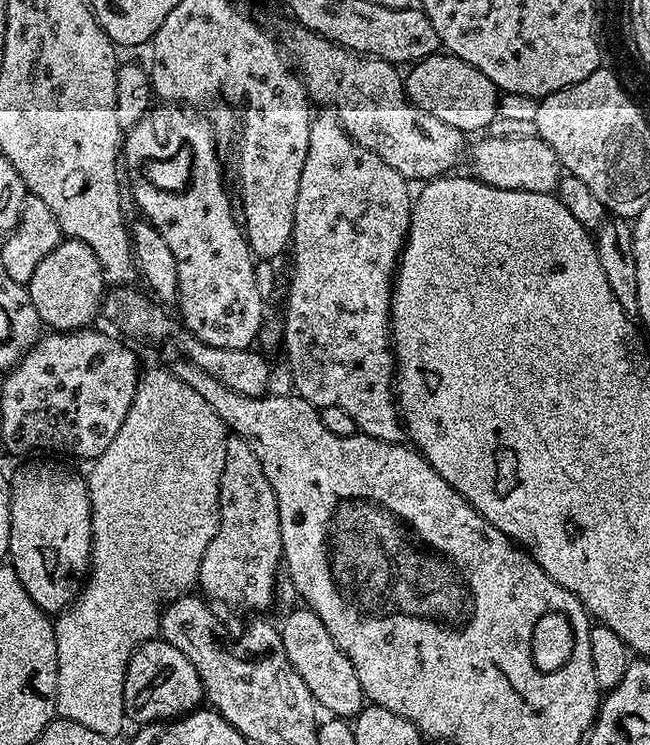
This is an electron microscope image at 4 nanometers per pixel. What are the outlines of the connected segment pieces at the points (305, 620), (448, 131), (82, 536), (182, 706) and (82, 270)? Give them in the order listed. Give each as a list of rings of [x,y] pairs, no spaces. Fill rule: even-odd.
[[[299,606],[284,620],[284,625],[278,628],[278,635],[288,661],[298,670],[302,682],[306,682],[306,690],[316,700],[321,709],[324,708],[336,718],[354,718],[366,706],[364,691],[358,682],[358,674],[342,654],[338,642],[330,638],[330,630],[322,623],[322,618],[314,614],[306,606]]]
[[[292,26],[282,44],[287,55],[296,59],[294,68],[308,90],[309,101],[313,105],[325,104],[328,107],[325,109],[334,110],[340,126],[348,131],[354,142],[378,154],[386,166],[394,166],[405,180],[434,180],[451,173],[455,169],[452,167],[463,156],[465,159],[465,133],[454,126],[446,126],[442,118],[434,118],[434,114],[412,103],[404,90],[405,77],[397,65],[376,56],[354,53],[309,28],[299,26]]]
[[[40,458],[37,464],[24,462],[16,473],[11,473],[10,487],[10,542],[8,554],[10,566],[18,574],[26,594],[43,612],[59,614],[72,603],[84,587],[84,581],[92,563],[92,507],[88,482],[83,475],[71,472],[60,464],[47,464],[47,459]]]
[[[159,638],[136,647],[124,679],[124,714],[129,721],[137,720],[137,725],[143,726],[174,720],[197,711],[204,699],[204,687],[198,678],[198,670],[194,670],[190,658],[186,658],[182,650]]]
[[[71,238],[61,239],[60,244],[38,262],[26,287],[30,302],[34,302],[34,310],[38,310],[41,325],[57,332],[74,332],[89,327],[101,311],[106,295],[106,281],[98,254],[94,254],[86,242]]]

